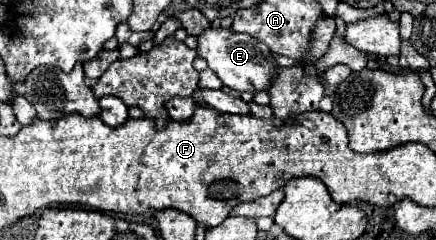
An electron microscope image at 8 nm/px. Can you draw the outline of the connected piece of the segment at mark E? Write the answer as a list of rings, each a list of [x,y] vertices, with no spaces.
[[[209,28],[197,36],[197,56],[207,60],[209,68],[221,78],[221,82],[237,92],[259,92],[267,90],[271,74],[277,66],[273,52],[251,38],[249,34],[237,34],[231,28]]]

